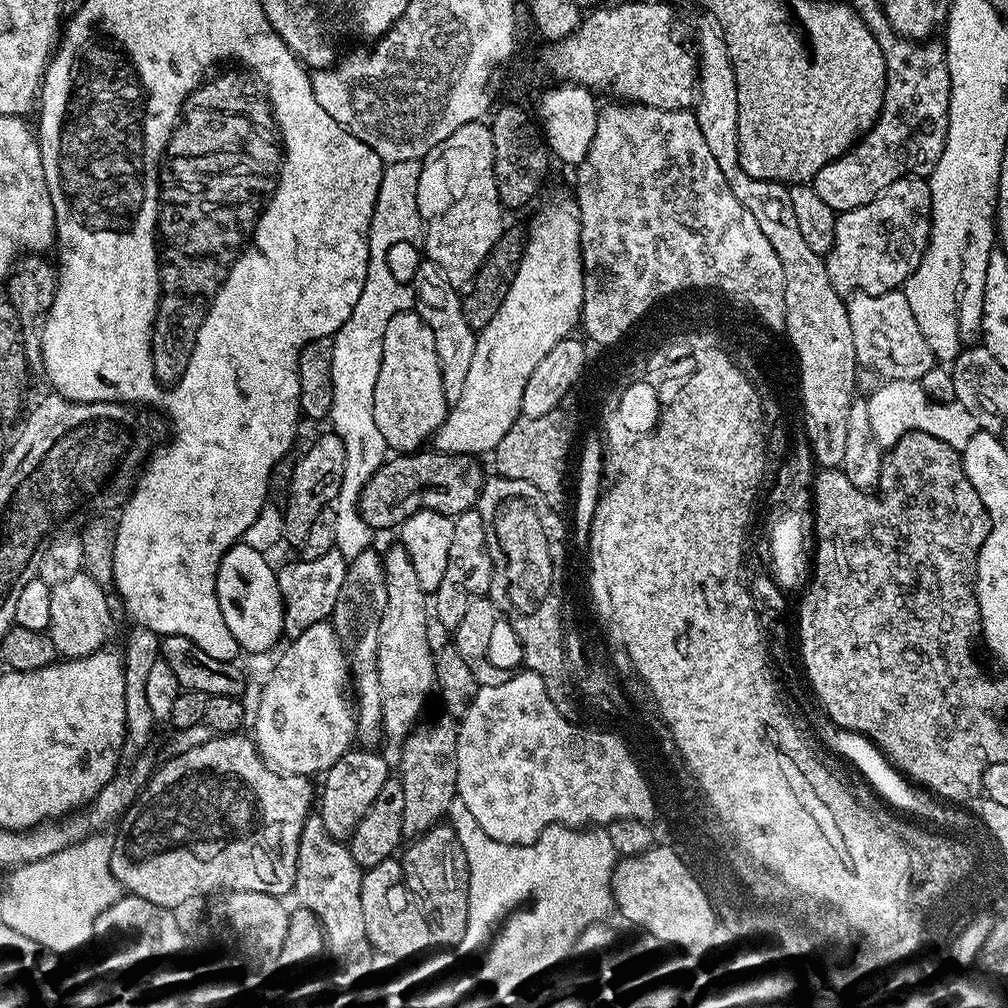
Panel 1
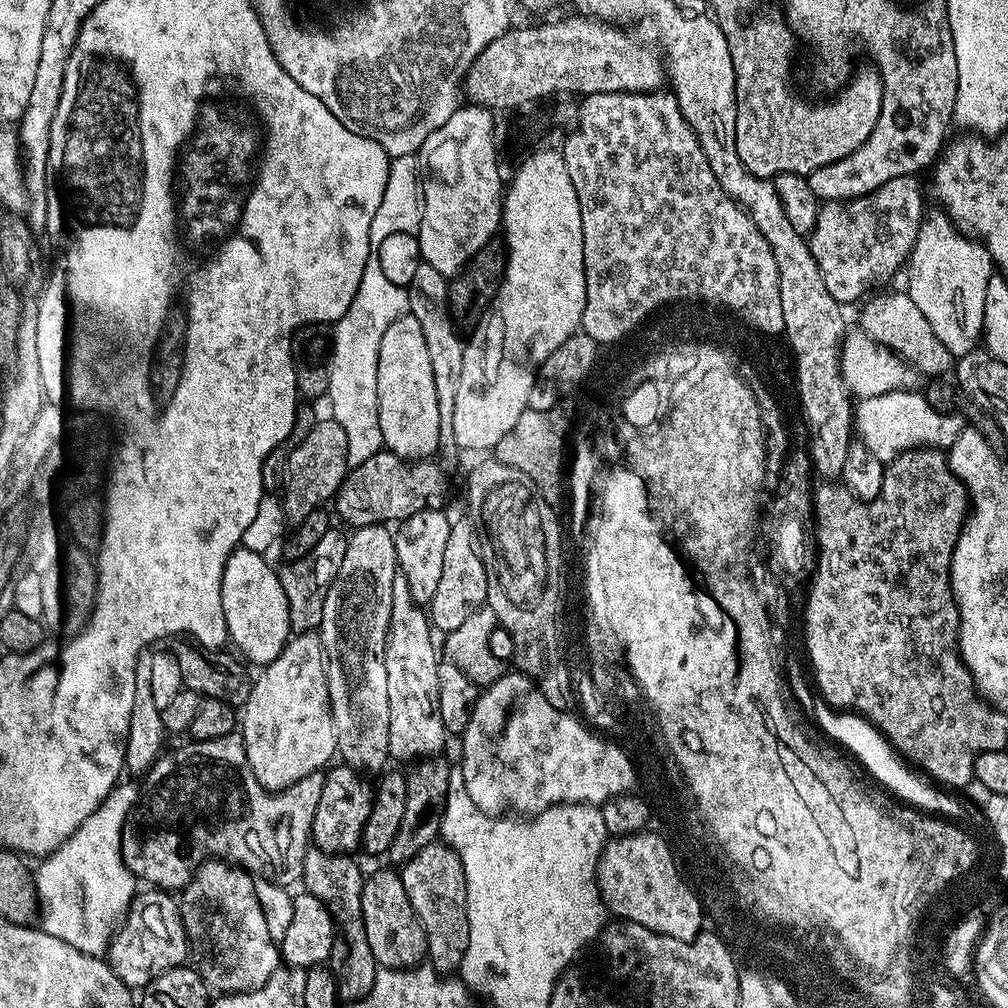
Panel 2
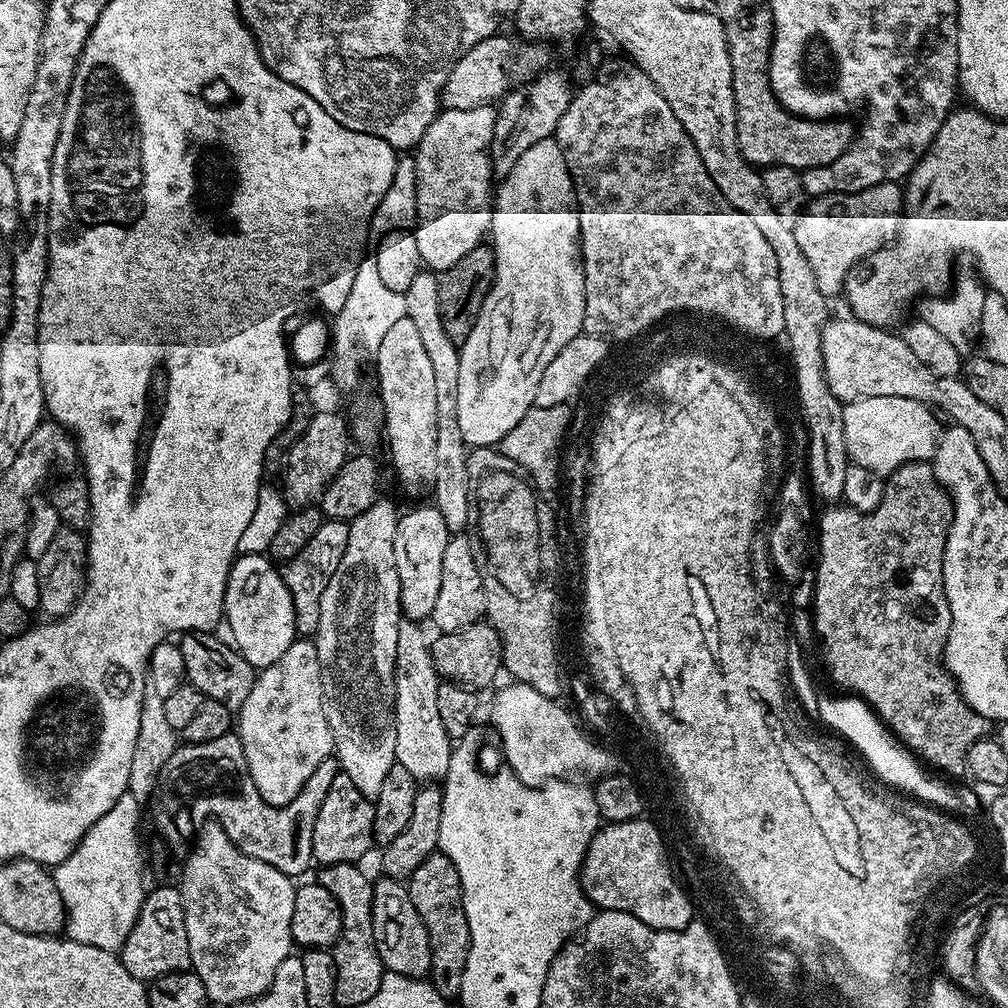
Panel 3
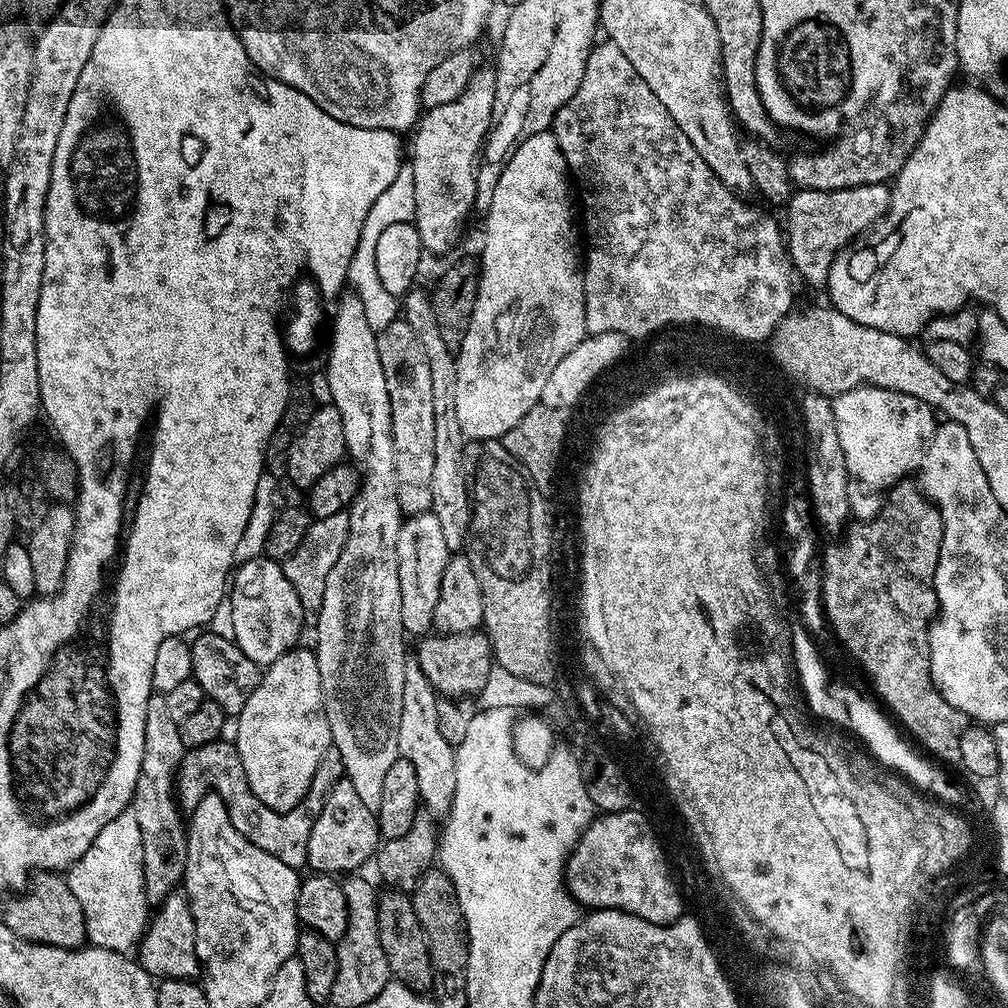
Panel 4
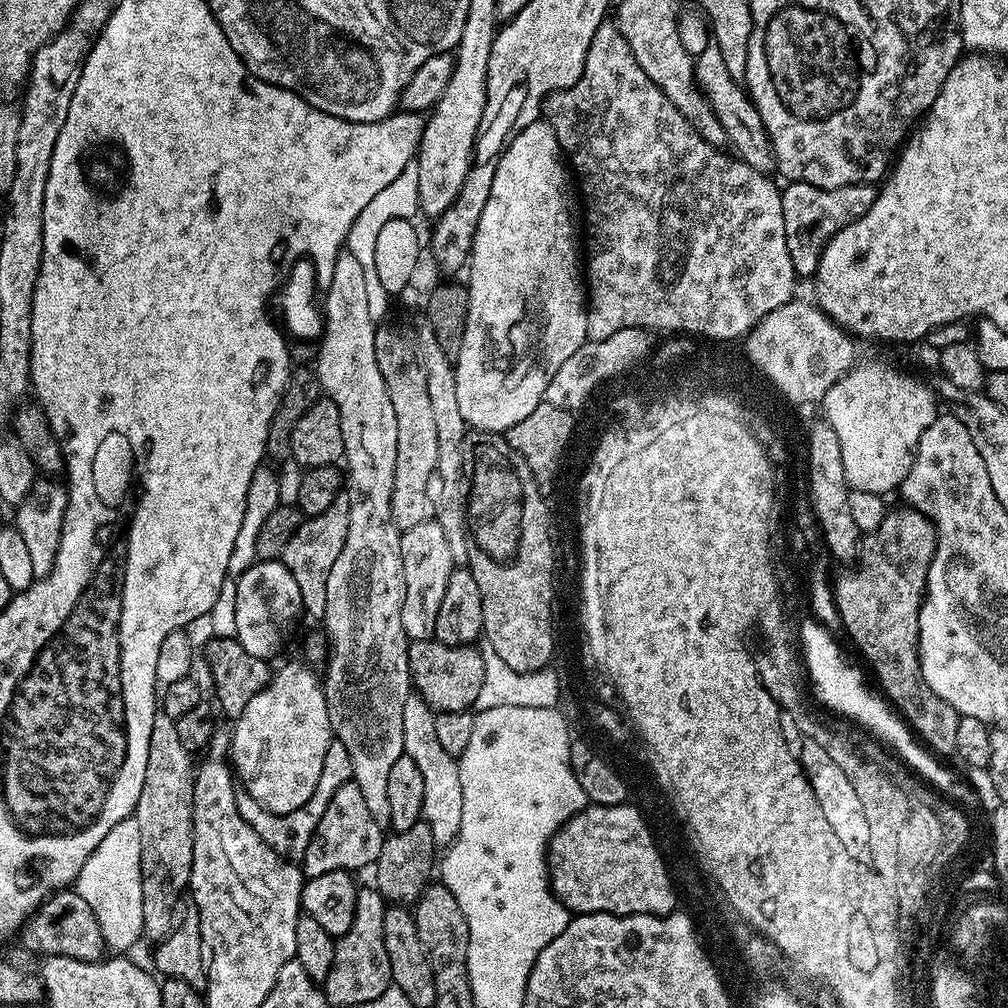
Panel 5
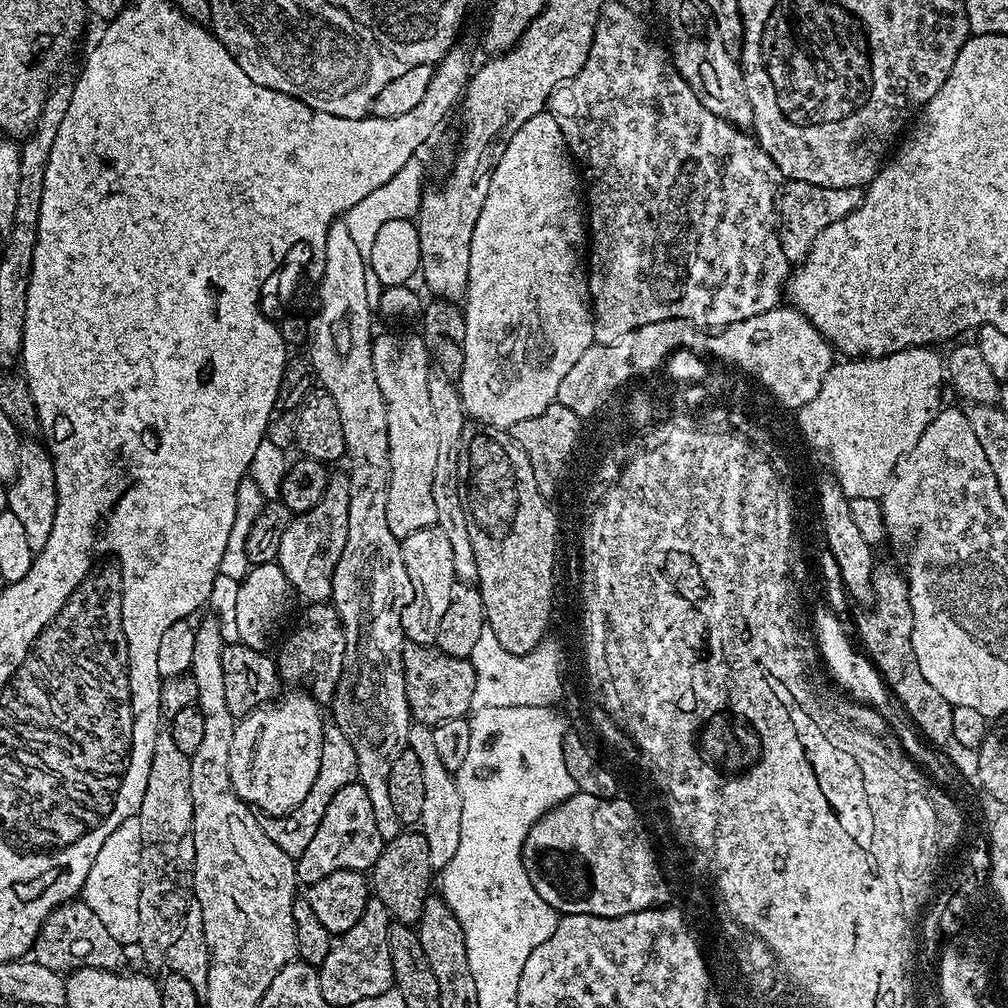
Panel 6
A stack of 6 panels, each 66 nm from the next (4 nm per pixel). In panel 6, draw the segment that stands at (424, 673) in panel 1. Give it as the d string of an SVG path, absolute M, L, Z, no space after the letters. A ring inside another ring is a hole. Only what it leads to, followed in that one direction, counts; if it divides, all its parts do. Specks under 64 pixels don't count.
M414 722L408 731L408 746L418 754L418 763L422 766L422 818L418 825L430 845L430 862L433 869L442 870L454 858L458 842L462 838L462 794L456 785L456 777L446 766L442 766L442 757L434 746L434 734L427 724Z

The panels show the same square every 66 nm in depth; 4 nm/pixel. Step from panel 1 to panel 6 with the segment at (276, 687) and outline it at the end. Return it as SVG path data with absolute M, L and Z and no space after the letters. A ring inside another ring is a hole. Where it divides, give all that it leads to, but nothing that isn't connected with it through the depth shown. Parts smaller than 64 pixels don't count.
M288 690L273 700L271 704L262 704L255 708L249 716L241 716L237 719L234 742L230 742L230 782L240 800L245 800L253 809L269 816L285 816L287 812L300 805L302 798L306 798L306 794L310 794L310 786L314 786L314 778L318 778L318 766L322 766L322 742L324 741L326 721L320 717L320 712L322 712L321 705L317 704L313 696L303 690Z

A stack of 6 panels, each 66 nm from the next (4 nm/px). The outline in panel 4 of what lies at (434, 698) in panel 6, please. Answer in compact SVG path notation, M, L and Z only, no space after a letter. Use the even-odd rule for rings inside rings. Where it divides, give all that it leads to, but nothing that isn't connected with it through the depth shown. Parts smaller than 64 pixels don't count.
M483 631L466 634L428 634L419 641L414 652L418 666L422 666L422 674L430 682L430 686L444 698L476 698L486 686L486 678L490 678L490 670L494 666L492 643Z

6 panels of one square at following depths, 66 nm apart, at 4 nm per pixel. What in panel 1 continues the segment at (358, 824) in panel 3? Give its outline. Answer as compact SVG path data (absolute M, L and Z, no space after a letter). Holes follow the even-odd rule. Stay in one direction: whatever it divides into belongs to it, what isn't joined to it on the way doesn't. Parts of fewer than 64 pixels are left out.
M356 746L344 752L342 758L338 758L338 762L334 762L334 766L323 773L324 785L318 788L318 815L324 831L338 841L347 841L358 826L362 814L366 814L370 808L370 802L374 802L378 790L382 790L382 782L388 779L388 764L376 750Z

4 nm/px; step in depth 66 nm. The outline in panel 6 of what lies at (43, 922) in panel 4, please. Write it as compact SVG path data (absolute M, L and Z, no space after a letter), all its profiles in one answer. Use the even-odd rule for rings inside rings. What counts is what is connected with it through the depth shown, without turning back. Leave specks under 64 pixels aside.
M83 899L68 900L59 904L52 913L44 919L40 933L36 935L36 941L32 943L31 959L36 963L46 966L50 970L61 974L71 974L77 968L93 968L94 970L106 970L114 972L123 969L125 945L119 944L102 926L98 914L90 910L90 906Z

